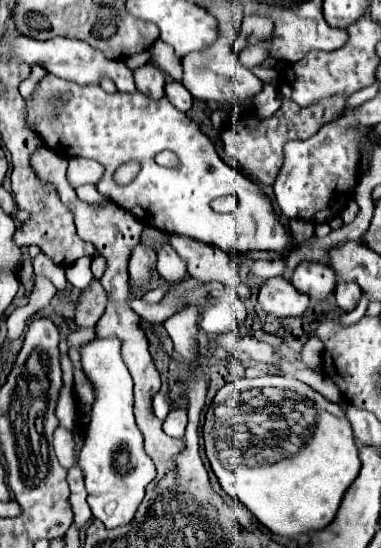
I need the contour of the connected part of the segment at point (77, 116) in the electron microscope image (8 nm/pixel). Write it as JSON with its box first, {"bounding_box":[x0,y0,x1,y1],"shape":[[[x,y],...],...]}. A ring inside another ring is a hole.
{"bounding_box":[26,75,296,253],"shape":[[[46,75],[38,83],[32,101],[26,101],[26,119],[36,129],[36,133],[40,133],[46,147],[56,151],[60,157],[66,157],[66,159],[86,157],[104,165],[104,177],[98,183],[98,191],[110,201],[114,201],[116,205],[120,205],[122,209],[130,211],[146,227],[156,227],[170,235],[174,233],[184,235],[184,237],[214,245],[226,253],[284,251],[292,243],[296,243],[294,237],[288,235],[286,229],[282,229],[282,223],[278,221],[274,213],[272,201],[260,191],[260,187],[252,183],[248,177],[244,177],[240,171],[226,165],[214,151],[212,141],[200,131],[200,127],[192,119],[188,119],[186,113],[178,111],[166,97],[150,99],[142,95],[140,91],[130,93],[130,95],[116,91],[114,95],[110,95],[100,85],[84,87],[84,85],[54,77],[54,75]],[[66,93],[70,93],[70,99],[62,101]],[[164,149],[178,153],[178,159],[180,159],[178,169],[160,167],[154,161],[154,157]],[[130,161],[136,161],[140,165],[140,171],[132,179],[132,183],[118,185],[114,181],[114,173],[120,165],[130,163]]]}

